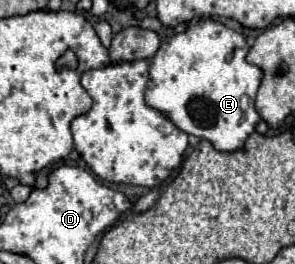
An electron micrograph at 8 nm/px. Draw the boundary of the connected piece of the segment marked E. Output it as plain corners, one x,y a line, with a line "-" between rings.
203,19
187,31
177,33
161,41
159,51
151,59
149,83
145,89
145,103
161,113
165,113
181,131
207,139
219,151
237,151
245,145
247,137
255,131
255,125
261,121
261,115
255,109
255,95
263,79
263,71
257,65
247,63
249,45
245,37
223,25
217,19

